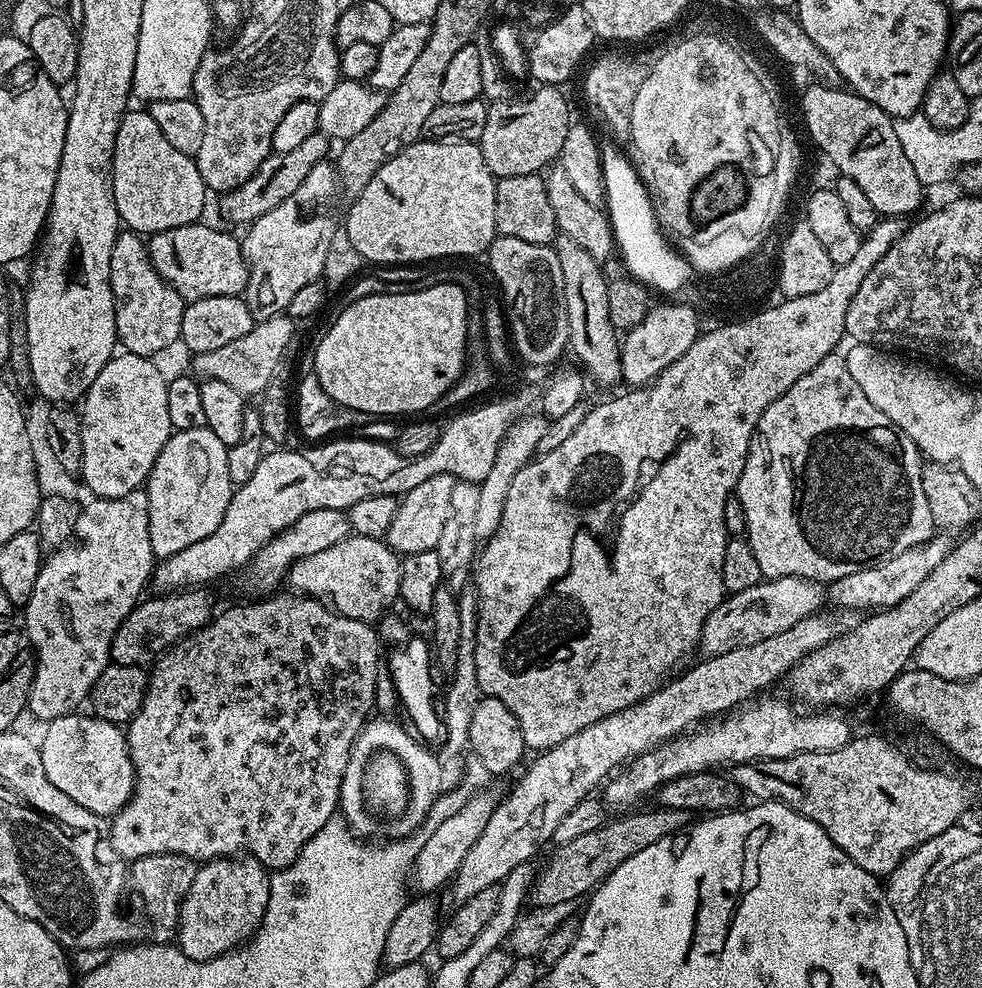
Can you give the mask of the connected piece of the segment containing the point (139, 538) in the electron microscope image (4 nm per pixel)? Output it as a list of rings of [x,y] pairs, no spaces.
[[[143,487],[135,488],[133,492],[130,494],[126,494],[122,498],[110,498],[109,500],[101,500],[99,498],[92,498],[89,499],[88,505],[83,505],[83,507],[80,508],[80,513],[78,514],[78,522],[74,526],[74,532],[70,539],[67,540],[67,542],[64,543],[60,548],[55,549],[51,553],[52,556],[43,561],[40,565],[40,573],[38,574],[38,582],[34,582],[34,594],[30,594],[30,598],[28,599],[27,604],[23,605],[22,612],[24,612],[24,632],[23,635],[26,637],[28,635],[28,640],[30,643],[32,643],[32,648],[34,651],[36,651],[36,660],[34,659],[34,667],[36,670],[36,673],[34,674],[34,678],[32,679],[32,685],[30,686],[30,690],[28,691],[28,702],[26,705],[27,711],[30,713],[33,712],[34,715],[37,716],[38,719],[41,720],[41,722],[47,722],[50,720],[57,720],[58,718],[62,718],[63,716],[71,716],[73,713],[77,711],[76,708],[79,706],[80,703],[87,701],[89,697],[91,697],[92,694],[92,687],[96,685],[98,682],[98,678],[102,674],[102,670],[104,668],[107,668],[110,663],[110,657],[112,655],[112,639],[114,638],[114,634],[118,630],[118,626],[124,621],[125,618],[127,618],[130,613],[132,613],[133,608],[136,607],[137,604],[140,603],[142,597],[145,595],[144,592],[144,583],[147,585],[149,581],[151,581],[152,573],[154,571],[154,557],[152,555],[152,547],[150,546],[150,518],[148,517],[148,494],[147,491]]]

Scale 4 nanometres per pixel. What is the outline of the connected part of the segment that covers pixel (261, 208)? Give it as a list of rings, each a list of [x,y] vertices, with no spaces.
[[[318,131],[310,134],[310,138],[302,141],[295,150],[273,152],[271,156],[265,158],[262,166],[258,166],[258,170],[249,180],[239,184],[233,192],[223,193],[219,197],[221,214],[230,223],[241,224],[241,226],[247,226],[253,220],[262,218],[262,214],[266,214],[270,210],[274,210],[274,206],[286,202],[286,198],[290,198],[290,194],[294,194],[294,190],[298,190],[298,186],[302,186],[306,174],[310,174],[310,170],[314,170],[314,166],[323,164],[329,159],[328,147],[330,147],[328,137]]]

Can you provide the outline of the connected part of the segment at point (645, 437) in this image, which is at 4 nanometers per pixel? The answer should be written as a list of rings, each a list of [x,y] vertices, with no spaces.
[[[885,216],[877,219],[876,225],[870,231],[863,233],[858,254],[854,254],[854,258],[850,258],[850,262],[835,265],[832,269],[830,282],[826,286],[822,286],[822,290],[817,290],[815,294],[802,294],[801,296],[790,296],[781,299],[781,304],[776,304],[773,308],[764,308],[761,312],[746,317],[745,320],[736,320],[733,324],[724,324],[721,328],[710,329],[709,332],[708,329],[701,331],[698,339],[694,342],[694,346],[690,346],[690,350],[686,350],[686,354],[682,354],[682,358],[678,358],[673,364],[666,366],[666,370],[662,370],[662,374],[657,376],[651,384],[646,384],[643,388],[632,388],[628,390],[625,396],[620,396],[617,400],[608,400],[605,404],[595,405],[593,403],[588,409],[582,426],[578,426],[578,430],[574,430],[574,434],[570,434],[570,438],[566,438],[566,442],[562,442],[562,446],[550,450],[550,454],[536,456],[529,460],[526,467],[518,470],[518,474],[514,474],[514,483],[510,485],[510,494],[506,494],[506,510],[502,510],[502,522],[498,522],[496,533],[479,549],[478,559],[474,565],[476,673],[478,674],[478,686],[481,693],[490,698],[498,698],[498,702],[503,702],[506,710],[510,710],[510,714],[514,714],[514,718],[518,718],[518,726],[522,726],[525,749],[532,750],[532,748],[536,748],[535,750],[543,750],[553,748],[562,742],[566,742],[566,738],[578,734],[578,730],[586,730],[586,726],[606,718],[610,714],[618,714],[618,710],[626,710],[630,706],[634,706],[639,700],[643,700],[645,696],[649,696],[651,692],[656,691],[661,684],[665,683],[670,676],[668,671],[691,648],[695,649],[699,645],[702,626],[706,622],[706,618],[710,618],[710,614],[723,602],[726,595],[723,586],[723,559],[730,539],[730,533],[726,530],[726,522],[724,521],[726,498],[735,493],[736,484],[742,478],[742,470],[746,466],[746,458],[748,457],[748,443],[752,441],[752,435],[756,433],[758,418],[762,418],[762,414],[775,400],[782,398],[782,394],[786,394],[786,390],[790,390],[790,386],[794,386],[794,382],[798,382],[798,378],[802,378],[802,374],[810,374],[810,370],[814,370],[814,366],[818,366],[818,362],[822,362],[822,358],[833,355],[839,349],[836,347],[839,346],[840,339],[845,339],[846,336],[844,330],[846,326],[846,310],[850,310],[850,302],[854,298],[854,294],[858,294],[858,286],[862,286],[866,274],[870,274],[870,270],[874,270],[874,266],[878,266],[882,254],[886,254],[886,250],[890,250],[890,246],[894,246],[896,239],[904,233],[905,227],[905,221],[895,216]]]

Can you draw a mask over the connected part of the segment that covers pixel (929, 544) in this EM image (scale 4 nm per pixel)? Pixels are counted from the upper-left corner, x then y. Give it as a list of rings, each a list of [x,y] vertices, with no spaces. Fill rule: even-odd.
[[[933,535],[932,539],[927,540],[924,544],[914,546],[910,550],[904,550],[902,554],[898,554],[894,558],[884,560],[880,564],[870,566],[866,570],[858,570],[854,574],[846,574],[846,578],[838,578],[831,581],[826,588],[827,599],[831,603],[833,600],[837,604],[835,607],[840,610],[848,610],[844,608],[868,608],[866,610],[893,608],[898,602],[902,602],[910,594],[914,594],[914,590],[918,590],[919,584],[926,579],[926,574],[931,574],[934,571],[934,566],[939,566],[942,558],[946,558],[946,554],[952,552],[953,541],[951,539],[947,540],[944,536],[947,535]]]

